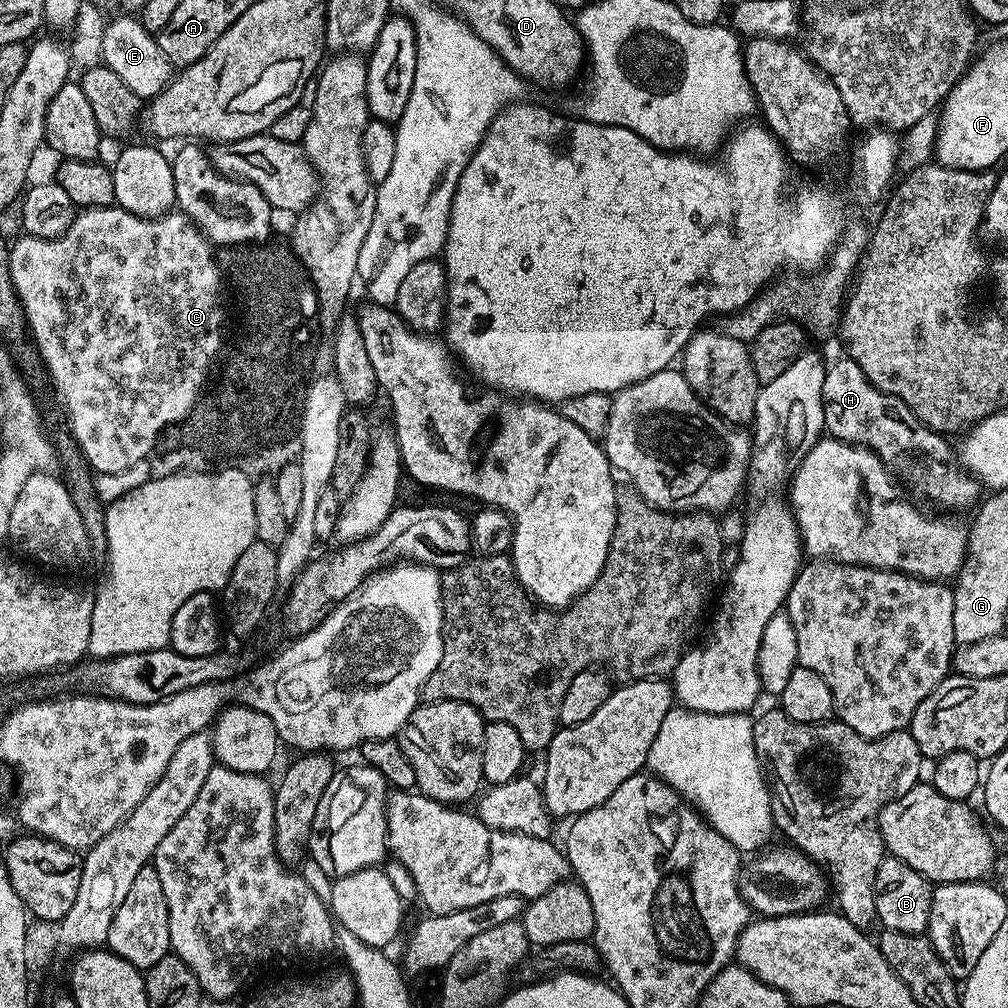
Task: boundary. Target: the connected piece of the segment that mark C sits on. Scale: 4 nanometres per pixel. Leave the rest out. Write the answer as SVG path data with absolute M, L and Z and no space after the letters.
M113 206L110 208L86 208L77 211L75 218L72 220L72 224L62 235L58 238L38 238L37 236L29 236L27 234L20 234L20 237L15 241L11 241L8 257L10 258L10 278L14 282L14 290L18 294L20 299L20 305L24 311L24 318L26 321L27 331L30 333L31 343L34 345L37 353L38 360L41 365L44 364L48 367L48 376L52 379L52 384L56 387L56 396L60 399L60 404L64 407L64 412L68 415L68 428L73 440L76 441L76 445L80 447L80 453L84 456L84 461L88 464L93 473L105 473L105 472L124 472L128 468L135 466L135 463L139 460L148 460L151 457L152 447L156 444L156 439L163 437L165 432L163 426L168 420L175 419L184 415L184 412L188 410L188 406L192 403L192 397L196 395L196 389L200 386L200 381L204 378L204 373L207 372L207 364L212 360L212 356L215 356L216 345L219 344L219 332L220 332L220 302L217 299L217 281L216 270L213 268L212 259L208 255L208 248L205 248L204 240L201 240L200 236L196 234L198 225L191 220L190 217L185 216L183 212L179 210L173 210L167 212L165 216L135 216L125 210L125 208L119 206Z

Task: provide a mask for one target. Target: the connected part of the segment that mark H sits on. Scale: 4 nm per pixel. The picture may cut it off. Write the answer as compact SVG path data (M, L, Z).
M847 358L829 363L824 370L822 382L822 402L824 403L824 427L827 435L833 440L841 440L847 444L859 444L861 448L868 448L876 453L886 466L894 467L898 464L904 466L906 476L904 482L920 496L925 496L932 504L937 504L937 509L948 514L960 514L963 508L971 509L981 499L982 488L975 476L969 476L959 463L952 464L948 459L953 459L954 452L948 449L948 444L943 435L920 423L918 417L896 396L878 390L868 381L866 374L856 362Z

